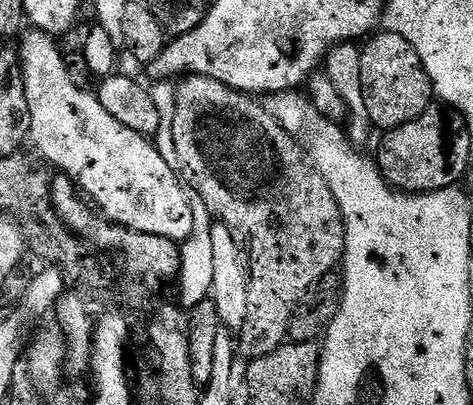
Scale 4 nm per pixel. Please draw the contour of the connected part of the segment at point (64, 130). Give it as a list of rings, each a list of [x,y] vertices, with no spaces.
[[[39,30],[25,31],[18,40],[20,69],[30,106],[31,147],[40,151],[41,161],[49,160],[53,169],[68,175],[113,223],[177,242],[189,240],[194,230],[192,200],[177,169],[162,158],[149,137],[138,135],[112,117],[95,91],[80,88],[70,80],[65,53],[56,40],[53,33]]]

